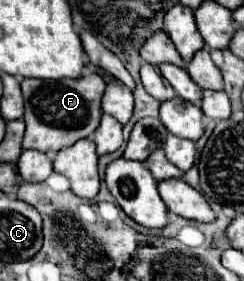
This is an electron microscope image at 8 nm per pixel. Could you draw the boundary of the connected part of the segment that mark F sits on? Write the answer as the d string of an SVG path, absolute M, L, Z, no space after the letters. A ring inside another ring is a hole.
M84 75L82 79L60 79L58 83L48 81L48 93L46 93L46 81L24 79L22 93L26 99L26 111L24 111L26 135L22 147L36 149L42 153L48 151L58 153L74 145L78 139L90 137L100 125L100 117L102 117L100 103L104 89L106 83L100 75Z

